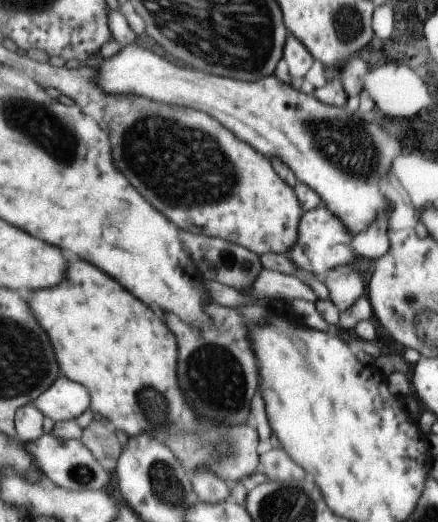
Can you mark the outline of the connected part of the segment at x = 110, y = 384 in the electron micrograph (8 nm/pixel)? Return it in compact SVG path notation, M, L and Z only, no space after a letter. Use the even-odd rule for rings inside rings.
M75 259L69 267L69 279L61 283L61 287L41 289L32 293L29 305L33 307L33 315L41 321L41 325L49 331L53 343L56 344L62 373L69 379L83 383L92 392L92 410L100 413L110 421L110 427L123 431L130 439L149 433L155 439L168 444L177 456L181 467L190 475L197 469L209 469L215 477L225 481L239 481L251 475L259 465L257 453L257 433L255 429L243 425L225 425L199 421L191 407L187 407L179 385L177 385L177 341L173 333L167 333L167 325L139 299L133 297L117 279L109 277L99 267Z

